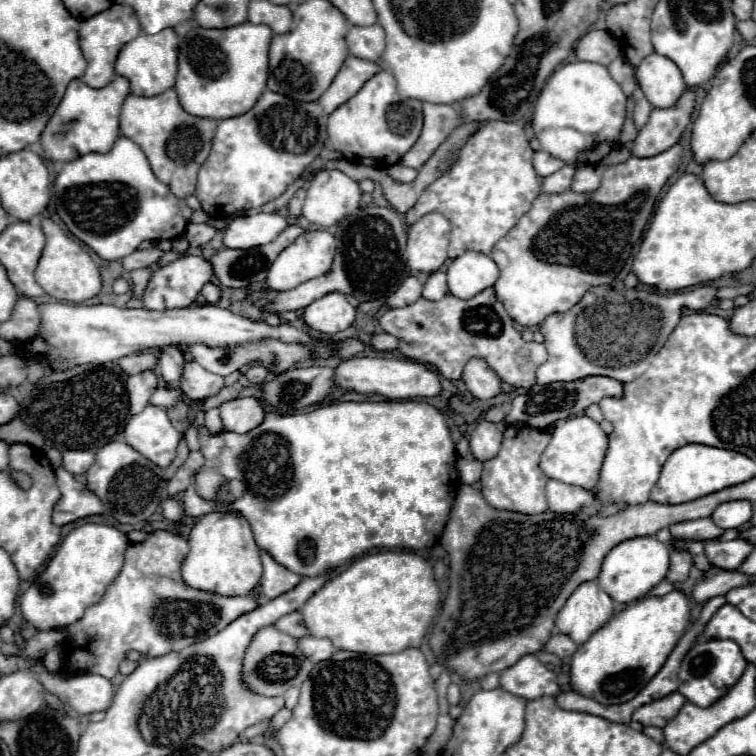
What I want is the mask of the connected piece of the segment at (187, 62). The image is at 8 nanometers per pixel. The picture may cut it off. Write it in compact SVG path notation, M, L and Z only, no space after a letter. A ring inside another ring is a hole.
M244 22L226 30L206 30L194 26L180 42L176 94L188 114L212 120L246 114L266 90L268 46L272 30L262 24ZM254 26L254 28L246 28Z

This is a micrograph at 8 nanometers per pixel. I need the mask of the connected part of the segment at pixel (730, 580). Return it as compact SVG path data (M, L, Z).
M712 566L708 572L704 572L704 576L700 580L696 580L694 590L692 590L692 600L696 604L704 604L706 600L710 600L718 594L726 594L728 590L732 590L736 586L744 586L748 580L750 580L750 576L746 576L746 574L728 572L728 570Z

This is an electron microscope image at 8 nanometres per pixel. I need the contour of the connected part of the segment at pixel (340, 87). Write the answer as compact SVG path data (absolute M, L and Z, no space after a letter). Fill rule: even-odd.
M348 56L330 88L318 100L318 104L326 114L332 114L338 106L342 106L342 102L348 102L378 70L380 66L374 62Z

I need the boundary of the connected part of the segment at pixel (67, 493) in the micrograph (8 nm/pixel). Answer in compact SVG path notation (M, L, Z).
M64 468L56 470L56 484L62 494L60 500L56 502L54 514L52 514L52 522L56 526L64 526L78 518L86 518L86 516L102 512L100 498L94 492L90 492L82 482L78 482Z

